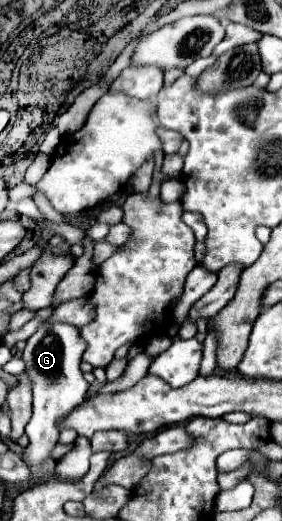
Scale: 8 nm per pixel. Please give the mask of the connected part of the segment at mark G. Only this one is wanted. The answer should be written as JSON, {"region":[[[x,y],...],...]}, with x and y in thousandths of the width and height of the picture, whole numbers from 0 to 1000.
{"region":[[[156,614],[135,633],[92,653],[92,668],[78,676],[78,687],[92,695],[92,714],[113,729],[113,756],[121,756],[121,787],[113,802],[92,814],[92,837],[106,841],[106,852],[92,856],[78,879],[99,894],[142,894],[163,879],[177,879],[184,860],[206,848],[206,802],[220,795],[241,795],[277,772],[305,764],[312,733],[291,722],[284,695],[291,679],[305,672],[305,656],[270,626],[234,618],[177,618]]]}

